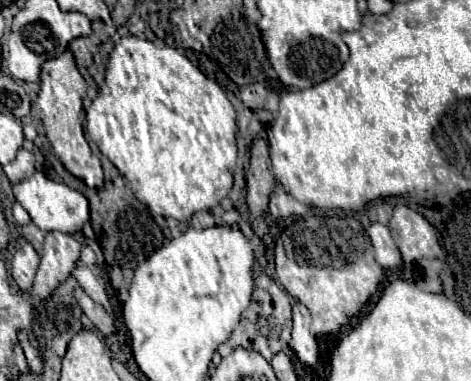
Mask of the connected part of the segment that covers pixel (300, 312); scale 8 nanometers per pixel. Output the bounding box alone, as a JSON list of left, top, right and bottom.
[290,303,318,365]

